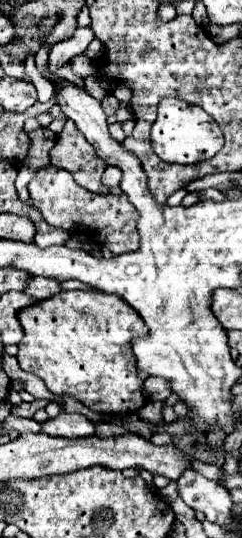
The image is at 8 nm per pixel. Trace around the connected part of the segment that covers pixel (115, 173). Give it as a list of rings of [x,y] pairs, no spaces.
[[[109,165],[103,173],[103,185],[111,187],[111,189],[117,189],[119,187],[119,181],[121,181],[121,169]]]

